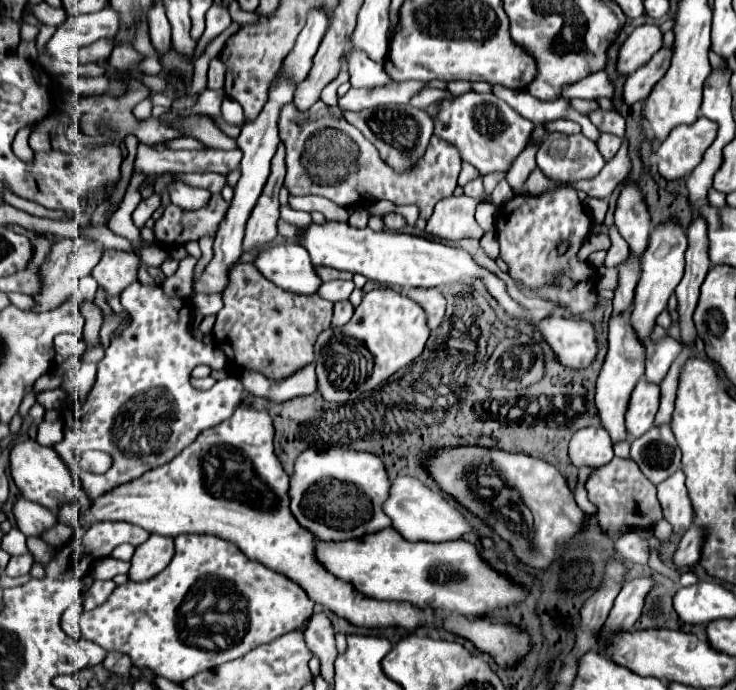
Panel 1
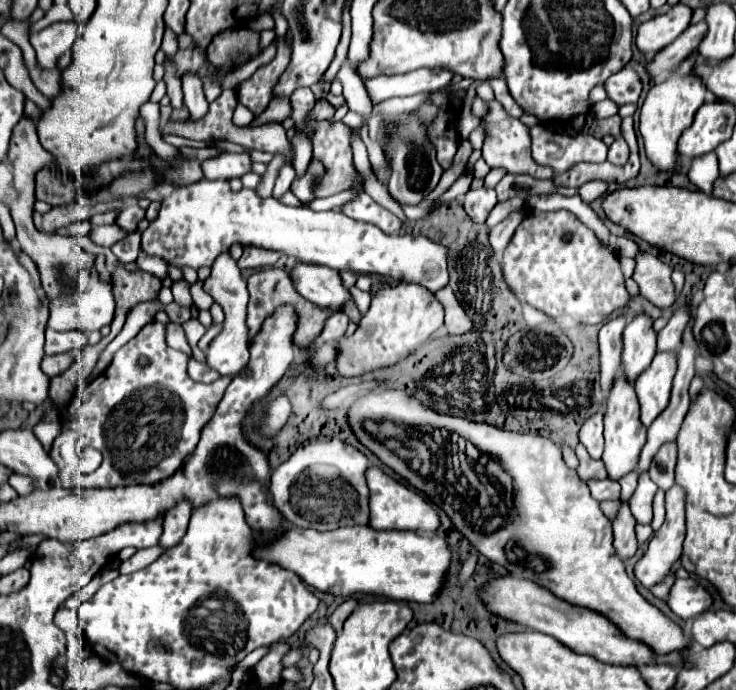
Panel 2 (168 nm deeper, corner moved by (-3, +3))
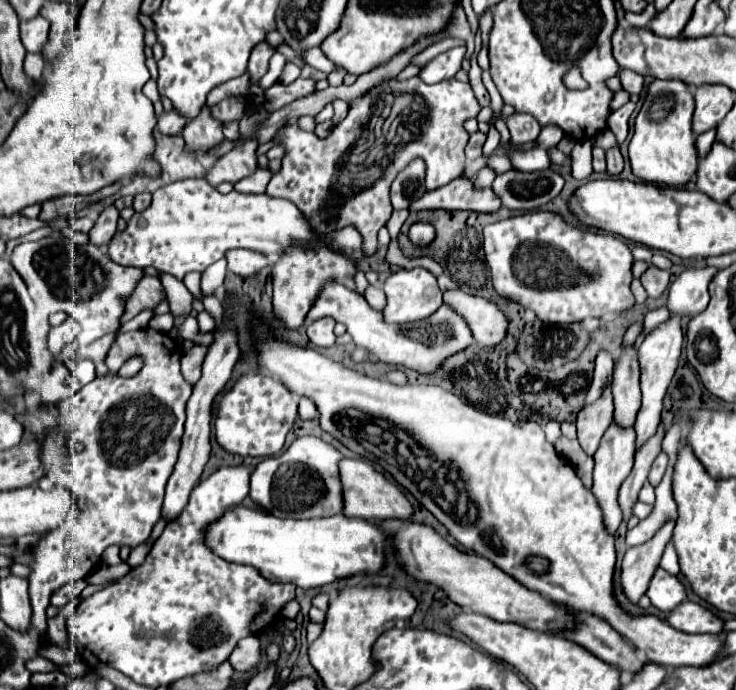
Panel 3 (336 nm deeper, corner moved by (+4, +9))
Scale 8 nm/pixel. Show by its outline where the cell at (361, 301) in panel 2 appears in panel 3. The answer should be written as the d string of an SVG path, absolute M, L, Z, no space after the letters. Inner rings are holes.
M369 286L363 296L365 296L365 300L369 302L371 308L381 310L385 306L385 294L383 294L383 290L379 286Z

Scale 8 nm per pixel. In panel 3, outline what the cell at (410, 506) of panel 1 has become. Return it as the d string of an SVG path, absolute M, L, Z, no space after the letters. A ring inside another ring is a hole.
M343 458L341 482L343 482L343 492L345 492L345 512L343 512L345 516L379 522L379 520L409 520L415 512L411 502L401 492L397 483L387 479L382 471L365 458Z

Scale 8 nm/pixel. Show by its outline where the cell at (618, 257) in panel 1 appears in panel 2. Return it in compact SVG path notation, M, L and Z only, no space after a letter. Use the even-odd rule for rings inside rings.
M640 252L636 256L634 280L640 286L640 294L658 308L670 308L676 302L676 292L670 274L670 266L660 262L656 256L648 252Z

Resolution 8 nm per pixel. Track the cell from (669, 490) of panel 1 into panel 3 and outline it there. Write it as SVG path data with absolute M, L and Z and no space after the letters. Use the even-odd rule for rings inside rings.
M667 520L655 532L655 536L651 540L647 540L639 546L631 546L627 550L623 564L621 564L621 584L623 584L627 598L633 604L637 604L639 598L649 588L649 582L651 582L655 570L659 568L665 546L671 542L673 528L675 528L675 522Z

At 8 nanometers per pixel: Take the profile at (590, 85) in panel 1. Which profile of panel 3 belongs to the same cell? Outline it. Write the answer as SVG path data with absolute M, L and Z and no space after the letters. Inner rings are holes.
M619 70L619 78L621 78L621 86L623 90L627 90L629 94L639 94L643 90L643 76L633 72L633 70Z

